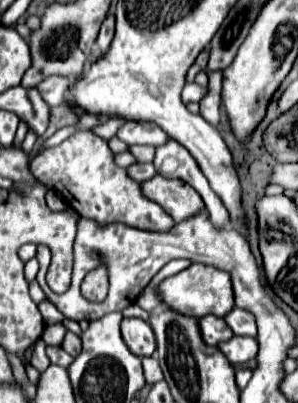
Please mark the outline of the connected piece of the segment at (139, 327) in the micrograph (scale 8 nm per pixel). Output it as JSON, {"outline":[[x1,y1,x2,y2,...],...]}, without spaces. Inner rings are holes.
{"outline":[[122,319,122,339,138,357,146,357,156,351,156,337,152,327,142,319]]}

